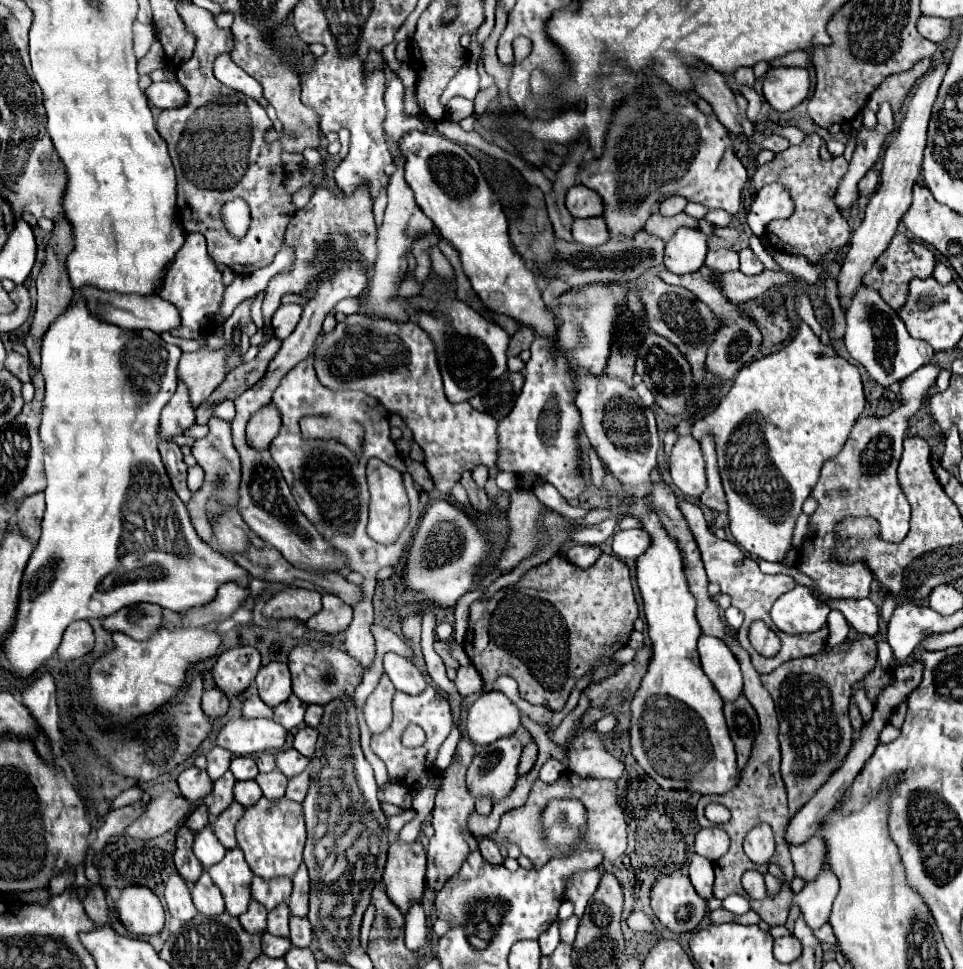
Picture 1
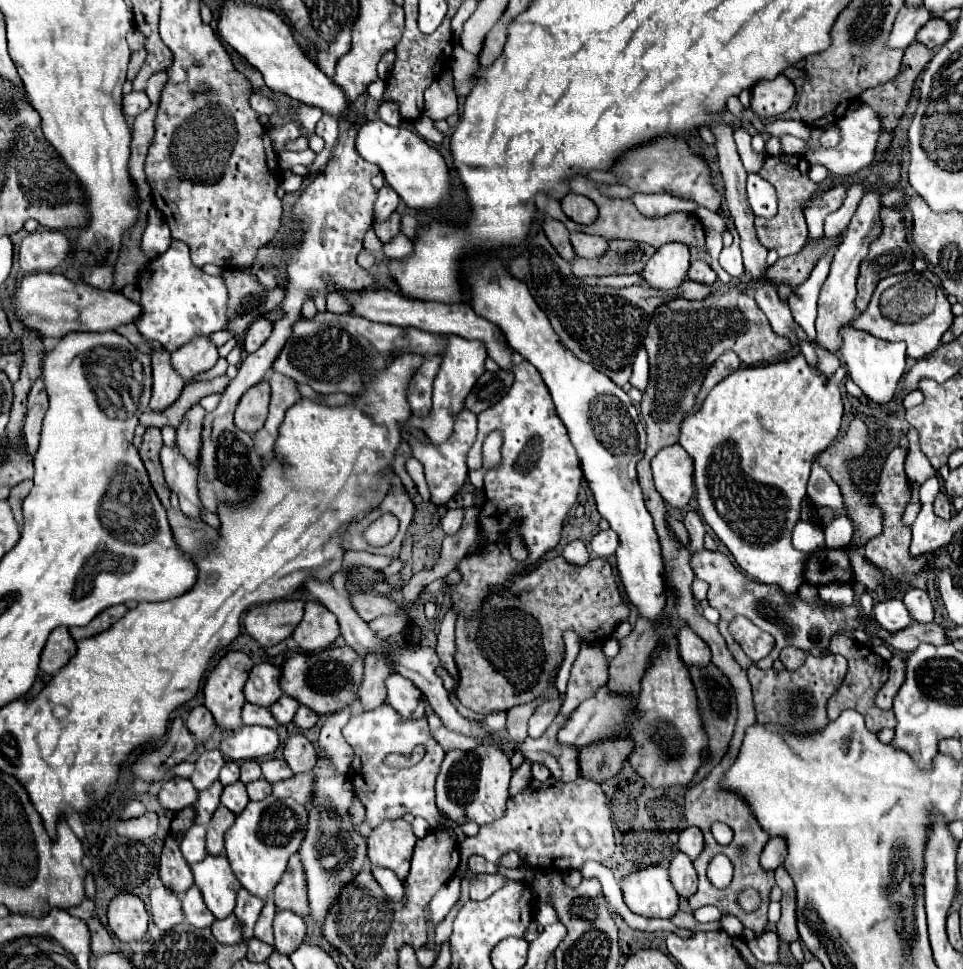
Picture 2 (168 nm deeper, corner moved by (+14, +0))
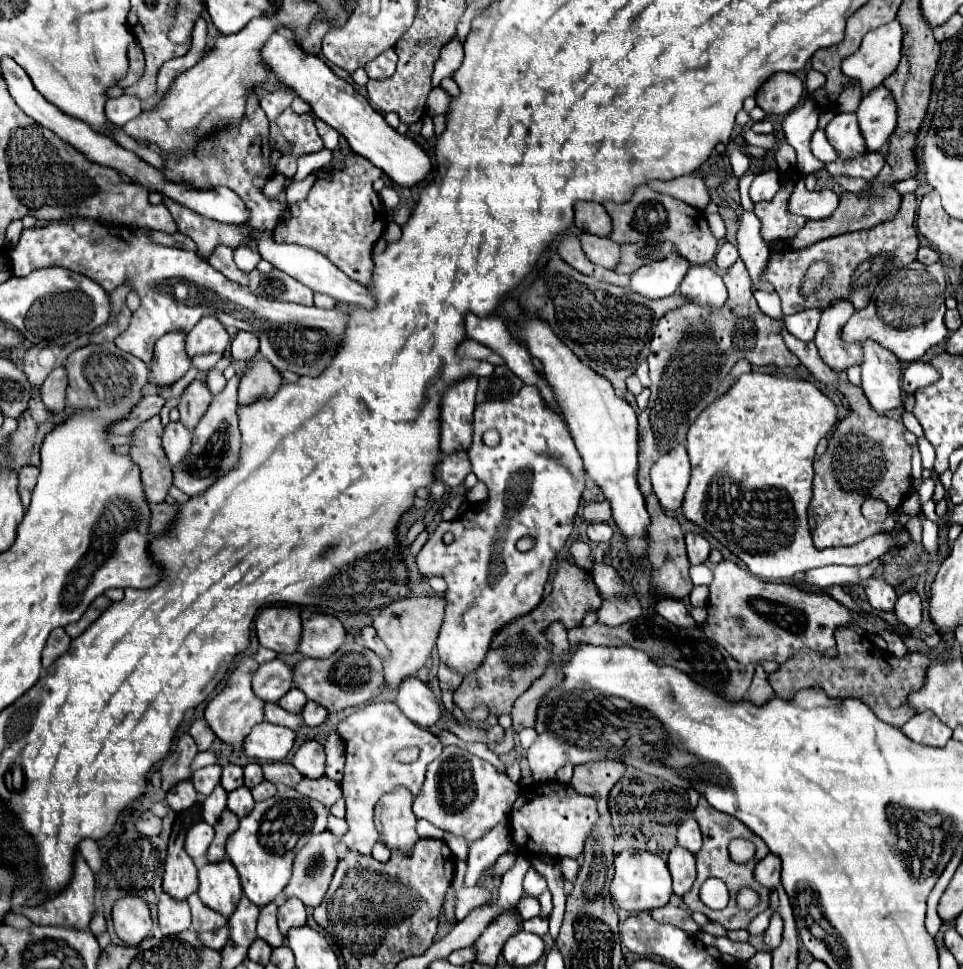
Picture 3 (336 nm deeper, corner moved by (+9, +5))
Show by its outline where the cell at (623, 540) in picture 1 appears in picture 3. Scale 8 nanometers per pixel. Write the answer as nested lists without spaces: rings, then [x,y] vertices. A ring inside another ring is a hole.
[[[591,523],[587,527],[587,537],[589,541],[595,541],[595,543],[607,543],[611,539],[613,531],[607,523]]]

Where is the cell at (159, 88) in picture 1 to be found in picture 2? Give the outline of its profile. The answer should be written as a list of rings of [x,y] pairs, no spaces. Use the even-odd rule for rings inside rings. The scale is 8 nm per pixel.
[[[130,92],[124,96],[124,114],[126,116],[138,116],[140,112],[150,108],[150,98],[146,96],[146,92]]]

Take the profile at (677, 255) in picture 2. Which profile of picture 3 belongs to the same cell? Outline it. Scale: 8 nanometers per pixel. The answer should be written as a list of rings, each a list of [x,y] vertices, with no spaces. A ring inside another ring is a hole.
[[[671,255],[663,261],[649,263],[631,275],[631,291],[647,299],[663,299],[677,291],[689,269],[687,259],[681,255]]]

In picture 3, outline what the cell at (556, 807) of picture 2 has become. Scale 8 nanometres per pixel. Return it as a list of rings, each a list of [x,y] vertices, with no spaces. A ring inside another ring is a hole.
[[[553,781],[547,789],[537,787],[529,793],[519,795],[511,811],[511,837],[519,853],[537,853],[543,851],[553,859],[579,859],[583,853],[583,839],[589,835],[597,823],[599,813],[593,797],[575,793],[573,787]]]

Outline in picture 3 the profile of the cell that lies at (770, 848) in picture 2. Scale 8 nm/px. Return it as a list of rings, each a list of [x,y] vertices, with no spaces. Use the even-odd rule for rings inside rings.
[[[767,855],[759,865],[755,865],[755,881],[769,891],[775,891],[779,887],[779,875],[781,875],[781,859],[777,855]]]

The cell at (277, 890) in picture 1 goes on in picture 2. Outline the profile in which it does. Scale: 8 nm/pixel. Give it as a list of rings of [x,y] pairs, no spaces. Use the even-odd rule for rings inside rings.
[[[242,888],[238,892],[234,914],[238,916],[238,920],[244,928],[244,940],[252,938],[252,930],[254,930],[254,924],[260,916],[262,908],[264,908],[264,900],[258,900],[256,896],[250,896],[250,892],[246,892],[246,888]]]

